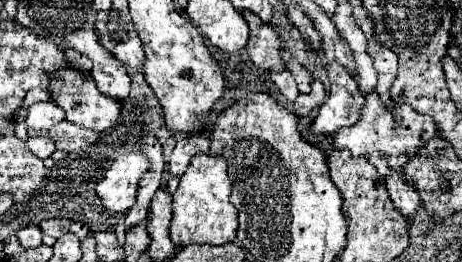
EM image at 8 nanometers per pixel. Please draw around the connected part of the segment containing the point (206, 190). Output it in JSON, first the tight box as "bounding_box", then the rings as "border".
{"bounding_box":[170,154,238,244],"border":[[[196,154],[186,172],[180,176],[178,190],[174,192],[174,214],[170,224],[170,238],[174,244],[226,244],[236,238],[238,212],[230,202],[232,182],[226,176],[226,160],[220,154]]]}

